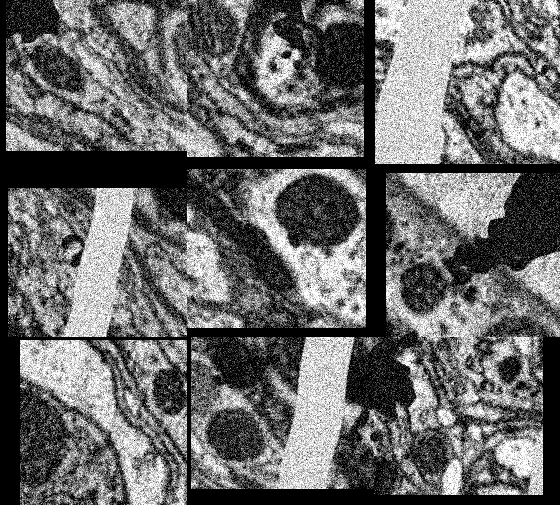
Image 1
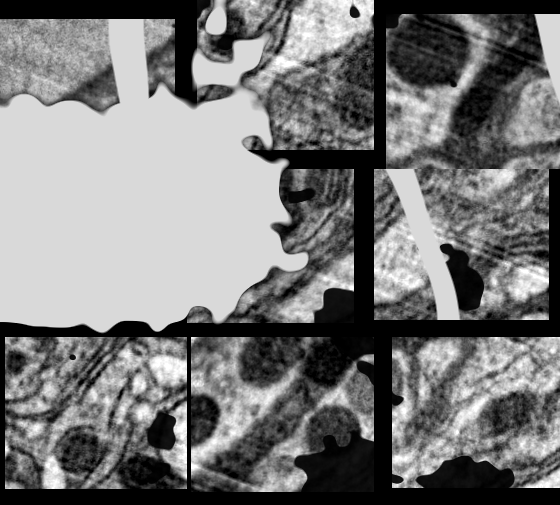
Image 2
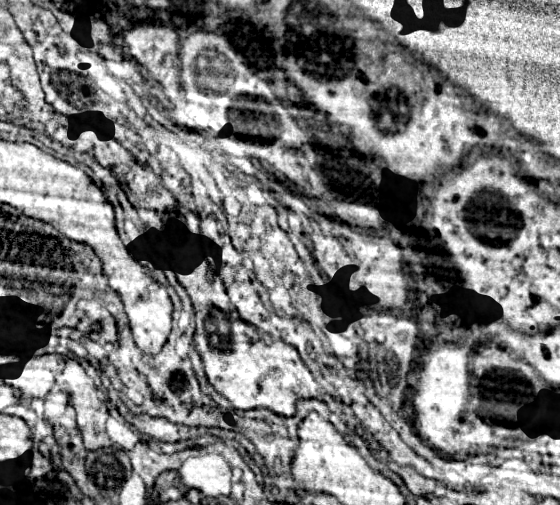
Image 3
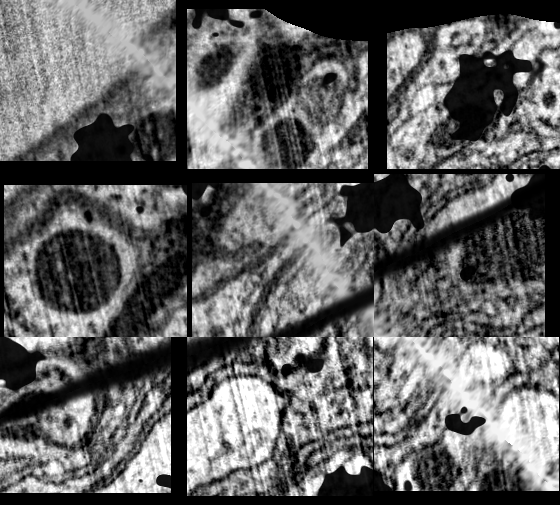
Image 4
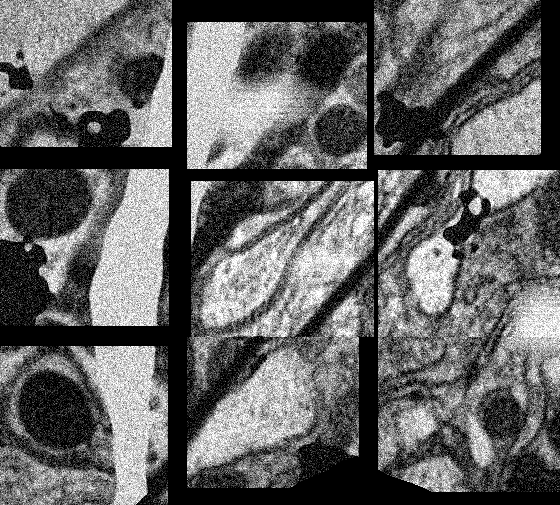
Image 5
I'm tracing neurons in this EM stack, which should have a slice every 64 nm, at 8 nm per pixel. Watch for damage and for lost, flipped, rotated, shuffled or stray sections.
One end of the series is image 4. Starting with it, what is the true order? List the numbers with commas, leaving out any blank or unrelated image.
4, 5, 2, 1, 3

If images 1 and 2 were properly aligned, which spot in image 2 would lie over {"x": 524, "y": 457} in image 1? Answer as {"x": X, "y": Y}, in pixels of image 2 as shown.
{"x": 519, "y": 283}

